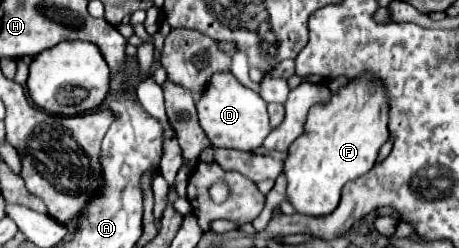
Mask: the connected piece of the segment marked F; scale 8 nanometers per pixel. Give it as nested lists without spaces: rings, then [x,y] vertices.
[[[359,74],[331,94],[331,102],[311,108],[305,132],[289,146],[285,160],[289,202],[299,214],[331,214],[347,182],[367,174],[389,138],[389,98],[387,86],[379,76]]]

